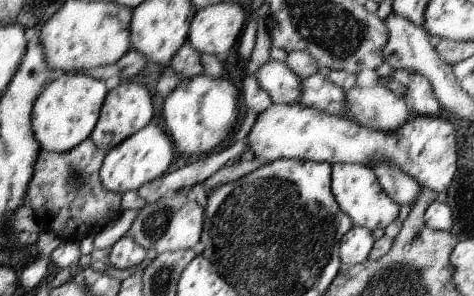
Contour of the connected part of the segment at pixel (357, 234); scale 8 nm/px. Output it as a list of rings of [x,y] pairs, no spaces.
[[[353,226],[343,236],[339,244],[339,256],[345,266],[355,265],[364,262],[369,258],[375,239],[370,229]]]

